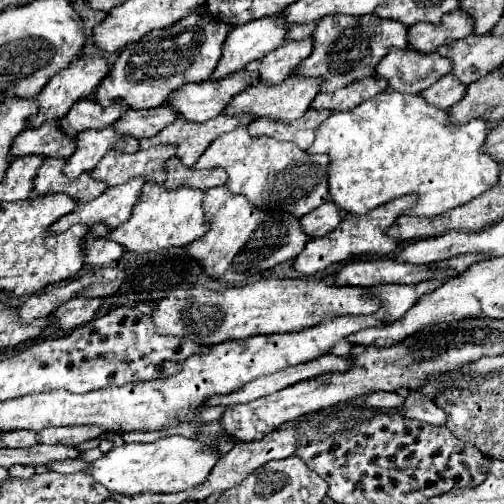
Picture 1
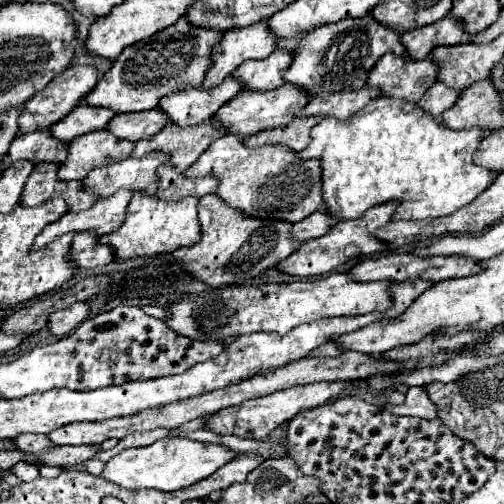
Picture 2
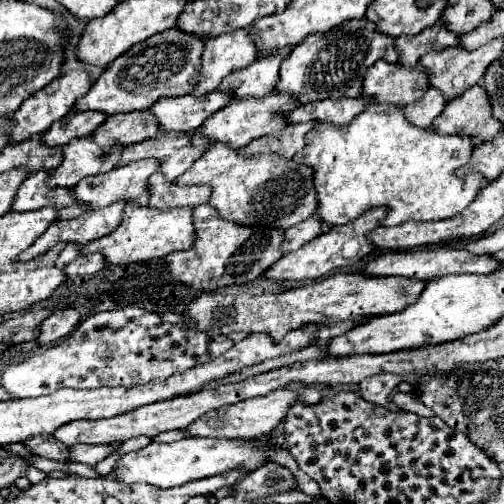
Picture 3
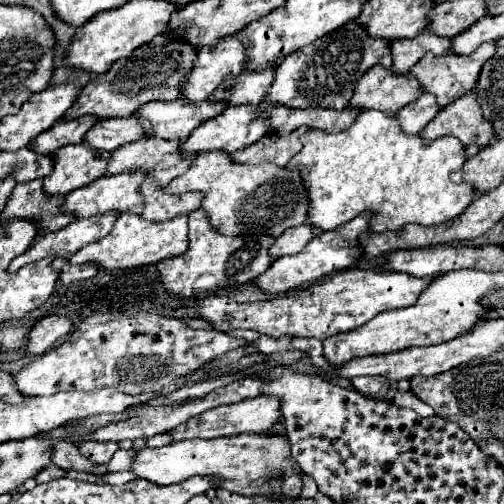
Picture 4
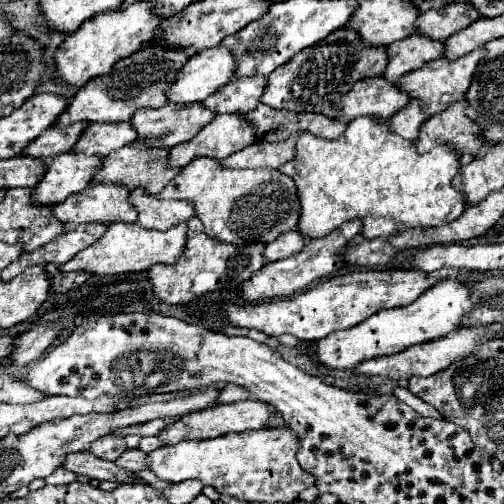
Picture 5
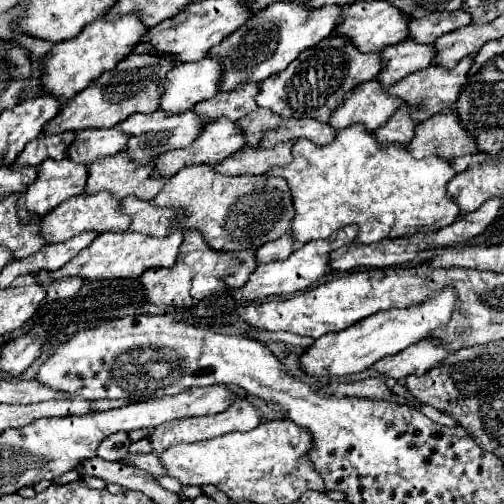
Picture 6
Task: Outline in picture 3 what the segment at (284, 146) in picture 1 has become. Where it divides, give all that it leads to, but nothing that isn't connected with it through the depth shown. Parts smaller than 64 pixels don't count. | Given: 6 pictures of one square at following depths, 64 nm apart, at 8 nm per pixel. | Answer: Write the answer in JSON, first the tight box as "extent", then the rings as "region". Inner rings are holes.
{"extent":[176,142,318,228],"region":[[[214,142],[186,172],[176,178],[178,184],[212,184],[210,204],[218,208],[224,218],[232,218],[238,224],[260,224],[274,228],[290,228],[310,218],[318,208],[318,196],[314,190],[312,166],[298,164],[282,154],[242,156],[228,144]]]}

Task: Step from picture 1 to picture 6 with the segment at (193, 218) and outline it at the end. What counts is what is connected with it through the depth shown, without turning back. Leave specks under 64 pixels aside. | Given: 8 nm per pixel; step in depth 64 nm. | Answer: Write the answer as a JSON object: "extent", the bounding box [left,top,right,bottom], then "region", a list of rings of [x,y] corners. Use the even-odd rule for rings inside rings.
{"extent":[52,228,184,280],"region":[[[178,228],[176,232],[158,238],[158,236],[144,236],[138,232],[104,232],[98,234],[90,246],[86,246],[78,256],[66,262],[60,270],[52,274],[52,278],[66,278],[66,276],[82,276],[86,280],[104,280],[104,278],[138,278],[148,268],[172,268],[178,258],[178,250],[184,236]]]}

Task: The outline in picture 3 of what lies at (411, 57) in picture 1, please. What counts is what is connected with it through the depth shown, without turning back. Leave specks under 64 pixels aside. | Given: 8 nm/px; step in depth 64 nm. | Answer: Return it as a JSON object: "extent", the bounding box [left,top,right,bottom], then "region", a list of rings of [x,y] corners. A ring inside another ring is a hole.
{"extent":[364,60,430,104],"region":[[[378,60],[364,76],[364,96],[372,96],[376,102],[390,104],[412,104],[424,96],[430,88],[428,72],[424,66],[406,68],[398,62],[390,64],[386,60]]]}

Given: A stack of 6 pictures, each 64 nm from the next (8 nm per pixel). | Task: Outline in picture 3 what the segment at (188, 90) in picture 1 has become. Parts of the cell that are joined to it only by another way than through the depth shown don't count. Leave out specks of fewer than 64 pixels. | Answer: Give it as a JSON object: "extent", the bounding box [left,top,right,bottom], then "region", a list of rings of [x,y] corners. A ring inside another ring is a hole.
{"extent":[150,90,234,132],"region":[[[212,90],[206,96],[172,96],[160,98],[150,110],[160,120],[162,130],[178,130],[192,132],[204,124],[204,120],[224,108],[234,98],[234,92],[228,90]]]}

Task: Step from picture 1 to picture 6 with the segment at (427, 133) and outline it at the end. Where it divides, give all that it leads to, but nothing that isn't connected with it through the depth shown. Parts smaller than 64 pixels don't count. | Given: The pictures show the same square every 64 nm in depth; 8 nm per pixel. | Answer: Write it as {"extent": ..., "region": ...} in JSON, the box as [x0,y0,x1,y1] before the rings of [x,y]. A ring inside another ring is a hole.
{"extent":[268,124,460,244],"region":[[[352,124],[344,130],[340,130],[336,134],[336,140],[326,144],[326,146],[318,146],[314,144],[312,140],[308,138],[298,138],[294,142],[294,148],[292,148],[292,156],[294,160],[288,164],[288,166],[280,166],[280,168],[272,168],[268,174],[274,174],[274,176],[284,176],[288,180],[288,184],[292,186],[292,200],[294,200],[294,208],[296,208],[296,216],[292,220],[292,236],[298,244],[306,244],[310,240],[318,240],[318,238],[328,238],[334,230],[346,226],[346,224],[358,224],[360,230],[358,230],[358,236],[356,240],[362,242],[362,244],[370,244],[370,242],[378,242],[380,238],[398,238],[398,236],[406,236],[406,234],[414,234],[414,232],[430,232],[430,230],[436,230],[436,228],[444,228],[448,224],[452,224],[458,216],[460,216],[460,208],[456,204],[454,198],[448,196],[448,182],[456,176],[454,168],[452,168],[452,162],[450,160],[444,160],[440,156],[426,156],[422,160],[416,160],[410,150],[406,146],[400,146],[400,144],[380,144],[376,140],[376,132],[370,132],[364,128],[364,124]]]}

